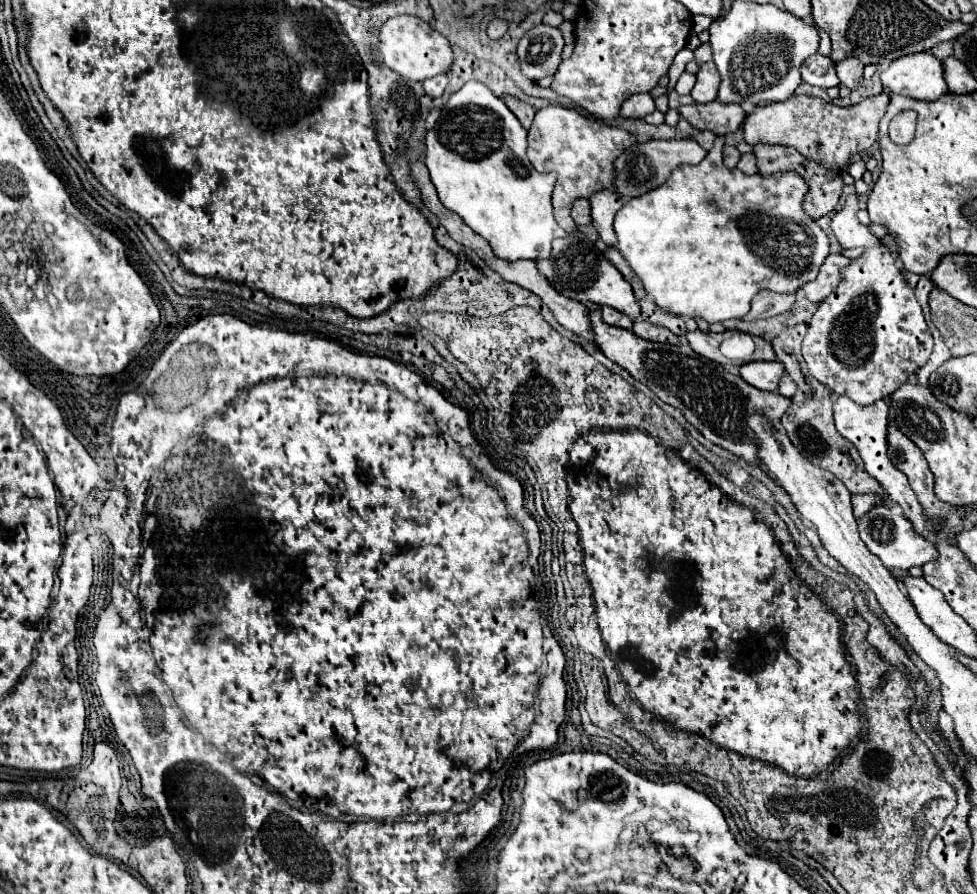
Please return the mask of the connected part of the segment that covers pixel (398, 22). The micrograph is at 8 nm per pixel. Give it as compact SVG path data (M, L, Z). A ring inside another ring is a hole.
M412 15L390 17L378 29L378 53L386 67L410 81L424 81L428 77L446 73L452 65L452 47L444 35L432 29L426 21Z

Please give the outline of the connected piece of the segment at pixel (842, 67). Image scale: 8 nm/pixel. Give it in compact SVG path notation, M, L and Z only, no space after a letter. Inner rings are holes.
M852 57L836 63L836 75L840 79L840 85L848 87L850 91L852 89L860 89L860 85L862 85L862 71L864 71L864 67L860 65L860 61L856 61Z

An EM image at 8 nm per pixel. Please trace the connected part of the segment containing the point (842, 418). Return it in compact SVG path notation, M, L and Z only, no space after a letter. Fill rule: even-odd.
M838 397L834 401L834 421L836 421L838 433L842 437L846 437L858 449L858 453L866 465L866 471L884 487L884 491L892 497L892 501L896 501L904 509L904 515L912 521L914 529L920 531L926 539L936 539L936 533L928 535L928 523L922 515L922 507L920 507L916 495L912 493L912 489L906 481L906 475L902 471L898 471L888 457L888 439L886 439L888 437L888 405L880 399L880 401L874 401L872 405L862 407L848 397Z

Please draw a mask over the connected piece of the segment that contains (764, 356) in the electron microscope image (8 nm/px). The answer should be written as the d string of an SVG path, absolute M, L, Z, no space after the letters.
M754 337L754 343L756 343L756 351L752 353L752 361L774 361L776 359L774 349L766 339Z

